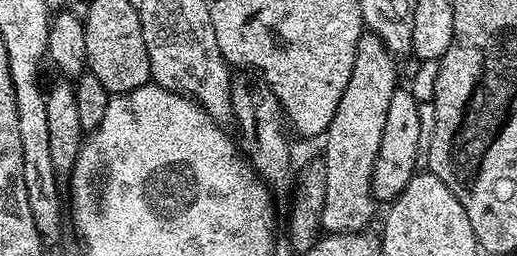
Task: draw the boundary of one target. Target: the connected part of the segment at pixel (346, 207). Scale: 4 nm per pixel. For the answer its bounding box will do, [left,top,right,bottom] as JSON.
[321,32,398,234]

